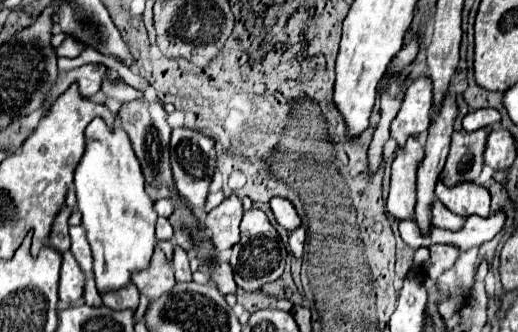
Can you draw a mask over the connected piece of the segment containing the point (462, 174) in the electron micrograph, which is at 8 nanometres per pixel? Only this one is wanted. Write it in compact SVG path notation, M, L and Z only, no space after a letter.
M491 128L477 130L473 134L461 134L461 132L453 134L451 152L439 176L439 180L447 188L453 188L463 182L473 182L481 174L483 152L485 152L485 142L487 142L489 132Z

